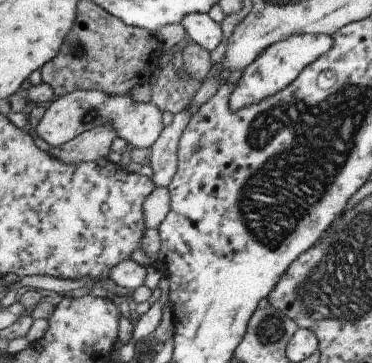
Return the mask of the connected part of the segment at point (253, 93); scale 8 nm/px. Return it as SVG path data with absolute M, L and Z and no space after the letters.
M297 33L270 44L242 70L236 87L227 98L227 110L235 112L246 104L256 103L258 100L281 90L296 78L305 65L311 64L318 56L324 55L331 45L330 35L321 33Z

